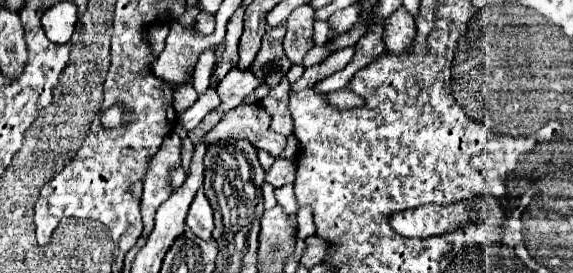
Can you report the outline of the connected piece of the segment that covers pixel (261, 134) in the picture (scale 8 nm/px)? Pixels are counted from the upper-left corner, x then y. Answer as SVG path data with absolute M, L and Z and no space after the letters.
M240 104L226 112L222 122L218 122L204 138L206 144L214 144L228 138L248 138L258 150L268 150L274 158L286 146L286 136L270 130L270 114L262 104Z

